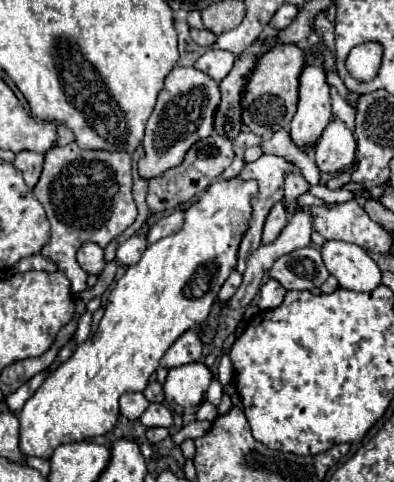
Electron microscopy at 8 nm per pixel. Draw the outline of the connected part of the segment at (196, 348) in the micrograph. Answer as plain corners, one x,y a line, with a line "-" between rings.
188,330
168,348
168,352
160,360
160,366
176,368
188,362
196,362
200,360
200,356
202,356
202,342
192,330

